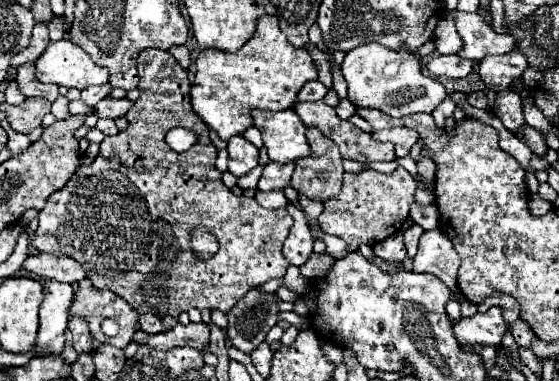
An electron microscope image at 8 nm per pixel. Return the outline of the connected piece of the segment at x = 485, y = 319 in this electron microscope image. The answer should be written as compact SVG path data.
M500 307L454 321L454 337L460 345L500 345L504 333L506 321Z

